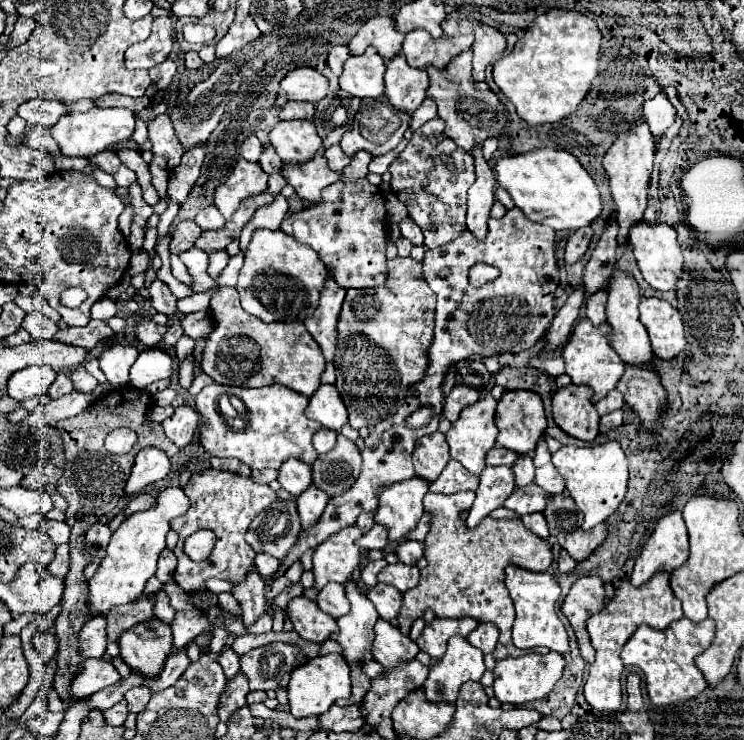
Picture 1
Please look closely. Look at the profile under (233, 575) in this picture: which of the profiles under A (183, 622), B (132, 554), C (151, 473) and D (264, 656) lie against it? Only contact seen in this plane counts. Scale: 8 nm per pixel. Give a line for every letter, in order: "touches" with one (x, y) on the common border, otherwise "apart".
A: touches (180, 587)
B: touches (185, 512)
C: apart
D: apart

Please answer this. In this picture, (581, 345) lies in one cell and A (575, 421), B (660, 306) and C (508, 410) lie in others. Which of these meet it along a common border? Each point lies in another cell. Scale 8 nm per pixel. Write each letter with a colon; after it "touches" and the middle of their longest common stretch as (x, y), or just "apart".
A: touches (589, 389)
B: apart
C: apart

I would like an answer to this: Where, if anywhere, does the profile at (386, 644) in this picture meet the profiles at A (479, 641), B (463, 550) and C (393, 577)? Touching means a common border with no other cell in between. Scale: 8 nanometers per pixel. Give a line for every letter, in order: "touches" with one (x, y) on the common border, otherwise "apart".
A: apart
B: touches (402, 632)
C: apart

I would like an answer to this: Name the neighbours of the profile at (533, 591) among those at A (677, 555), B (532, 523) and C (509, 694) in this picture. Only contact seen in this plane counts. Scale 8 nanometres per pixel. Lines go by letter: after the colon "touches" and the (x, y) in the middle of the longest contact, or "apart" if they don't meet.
A: apart
B: apart
C: touches (557, 652)

